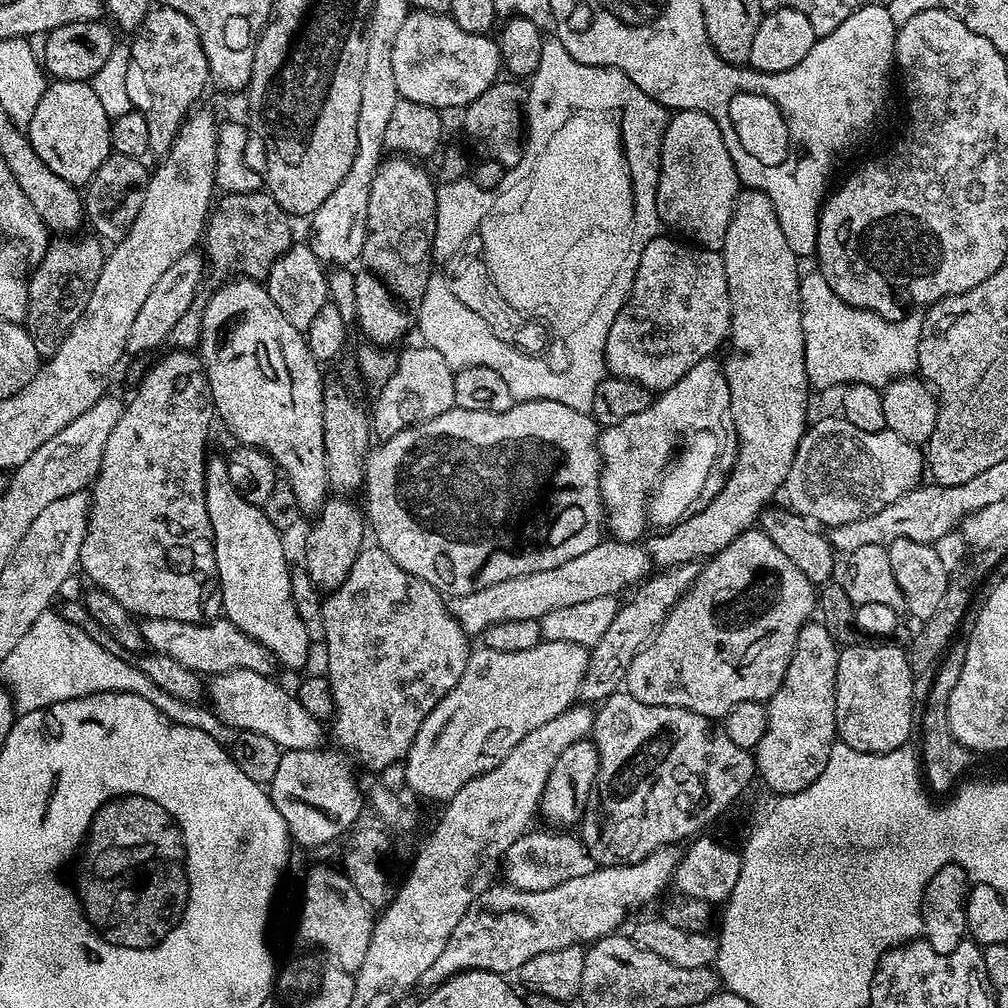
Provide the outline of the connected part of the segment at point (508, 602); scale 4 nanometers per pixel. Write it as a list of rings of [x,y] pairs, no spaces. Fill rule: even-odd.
[[[615,538],[601,539],[600,544],[594,546],[594,550],[586,550],[586,554],[578,554],[578,558],[570,558],[570,562],[562,562],[562,566],[554,566],[554,570],[538,570],[534,574],[511,576],[502,582],[494,582],[482,590],[474,590],[465,596],[455,597],[450,604],[452,617],[460,623],[464,632],[482,634],[489,624],[518,618],[539,621],[546,614],[550,614],[550,610],[562,610],[562,606],[575,606],[578,602],[590,602],[590,598],[602,600],[615,597],[620,594],[616,592],[622,591],[623,588],[630,587],[631,589],[645,579],[646,552],[643,547],[639,548],[640,546],[636,542],[623,544],[621,540]]]

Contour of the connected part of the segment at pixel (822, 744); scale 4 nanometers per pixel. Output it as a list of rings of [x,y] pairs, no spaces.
[[[809,622],[802,626],[796,645],[792,651],[792,657],[788,663],[788,669],[784,674],[784,681],[780,688],[766,701],[768,710],[768,721],[766,722],[766,734],[762,734],[762,742],[758,742],[754,749],[754,759],[756,761],[756,770],[759,779],[764,779],[764,784],[770,791],[776,792],[777,797],[789,796],[798,790],[806,790],[806,786],[810,786],[810,782],[814,782],[814,778],[818,778],[818,774],[822,774],[822,770],[826,770],[826,758],[830,758],[830,750],[832,745],[837,743],[836,735],[836,711],[834,710],[834,698],[836,697],[836,671],[838,670],[838,658],[840,657],[838,645],[834,638],[830,638],[830,634],[826,630],[826,626],[819,622]]]

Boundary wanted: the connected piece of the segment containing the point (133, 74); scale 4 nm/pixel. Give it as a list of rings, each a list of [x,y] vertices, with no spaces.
[[[163,6],[149,8],[133,36],[136,37],[130,40],[127,93],[133,109],[146,118],[151,155],[163,158],[174,146],[180,127],[197,107],[196,99],[203,94],[204,87],[209,87],[206,54],[194,22],[186,14]]]

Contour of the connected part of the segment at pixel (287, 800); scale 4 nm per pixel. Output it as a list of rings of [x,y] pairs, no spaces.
[[[320,748],[281,751],[278,770],[270,785],[272,805],[282,814],[289,837],[308,848],[328,844],[344,831],[347,833],[357,823],[360,811],[366,808],[365,797],[364,800],[360,797],[347,766],[334,753],[324,751]]]

